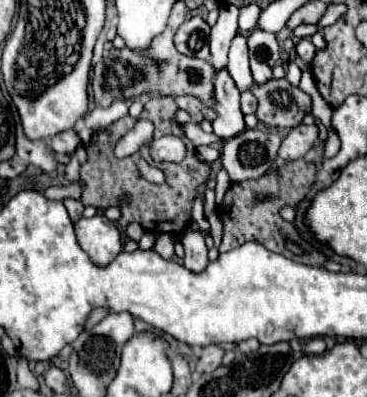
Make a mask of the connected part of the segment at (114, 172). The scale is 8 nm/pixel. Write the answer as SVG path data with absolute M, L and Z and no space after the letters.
M149 97L149 101L145 103L145 109L141 113L141 119L149 119L157 129L155 135L165 135L161 133L159 127L175 127L175 135L181 137L187 145L187 155L181 163L159 163L159 167L165 173L165 183L163 185L155 185L149 183L147 179L141 177L139 169L137 169L137 161L141 159L141 153L135 153L131 157L125 159L117 159L113 155L113 147L115 143L135 125L135 119L131 115L125 115L121 119L117 119L115 123L111 123L107 129L99 131L99 139L91 145L87 145L87 163L81 167L81 179L85 181L85 189L83 189L83 205L93 205L93 207L113 207L119 205L119 197L127 195L129 197L129 205L121 205L121 221L119 225L125 229L127 223L137 221L145 231L151 233L171 233L171 235L179 235L185 231L185 227L191 221L191 205L197 197L197 187L201 183L205 183L209 179L211 167L203 161L197 159L195 153L195 145L185 137L181 125L175 121L175 113L177 113L177 105L173 101L173 97Z

